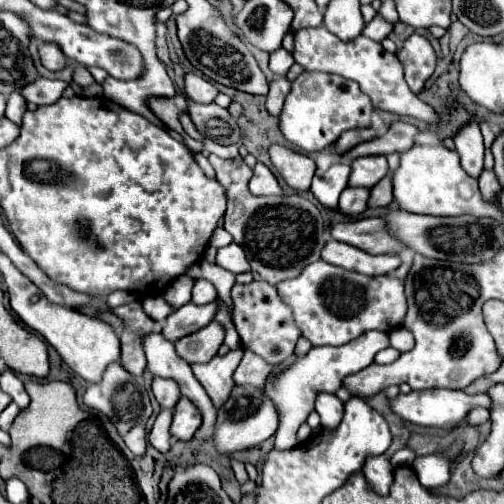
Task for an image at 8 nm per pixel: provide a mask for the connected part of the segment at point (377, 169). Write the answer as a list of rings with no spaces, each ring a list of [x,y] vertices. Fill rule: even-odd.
[[[376,155],[376,157],[358,157],[350,163],[350,179],[348,187],[374,187],[382,177],[388,175],[388,163],[386,157]]]

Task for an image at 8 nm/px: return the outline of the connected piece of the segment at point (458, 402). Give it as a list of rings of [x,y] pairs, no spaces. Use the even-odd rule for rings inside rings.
[[[428,389],[428,391],[410,391],[408,395],[400,393],[390,403],[390,407],[396,415],[400,415],[404,421],[410,421],[414,425],[436,427],[436,429],[454,429],[468,415],[468,411],[472,411],[476,407],[492,409],[492,399],[488,393],[468,395],[464,391],[452,391],[452,389]]]

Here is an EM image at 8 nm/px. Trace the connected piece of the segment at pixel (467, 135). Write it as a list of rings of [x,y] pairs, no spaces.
[[[476,121],[468,123],[456,137],[456,151],[460,155],[462,169],[468,171],[470,177],[478,179],[478,175],[484,169],[484,145],[482,145],[482,133]]]

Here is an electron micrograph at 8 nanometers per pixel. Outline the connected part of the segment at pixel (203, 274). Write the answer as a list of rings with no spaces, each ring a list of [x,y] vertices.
[[[200,261],[198,265],[192,265],[188,269],[188,275],[192,279],[206,279],[210,281],[216,291],[218,291],[218,297],[222,301],[226,301],[228,308],[230,309],[230,314],[233,313],[233,301],[231,298],[231,289],[235,283],[235,275],[218,265],[212,265],[212,263],[206,263],[206,261]]]

